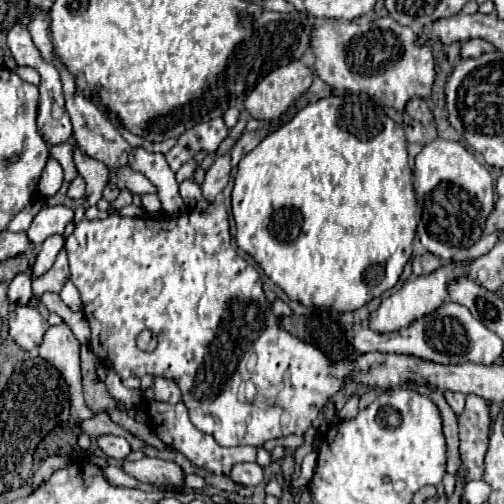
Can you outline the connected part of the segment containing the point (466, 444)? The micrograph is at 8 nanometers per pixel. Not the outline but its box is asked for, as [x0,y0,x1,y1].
[458,393,492,483]

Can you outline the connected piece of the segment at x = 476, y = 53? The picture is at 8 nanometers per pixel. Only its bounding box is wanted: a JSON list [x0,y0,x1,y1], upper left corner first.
[460,39,494,59]

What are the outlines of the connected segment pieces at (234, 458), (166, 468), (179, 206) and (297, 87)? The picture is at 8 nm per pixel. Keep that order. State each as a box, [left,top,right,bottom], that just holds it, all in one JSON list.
[[144,389,256,475],[122,457,186,489],[128,147,184,215],[244,61,312,119]]

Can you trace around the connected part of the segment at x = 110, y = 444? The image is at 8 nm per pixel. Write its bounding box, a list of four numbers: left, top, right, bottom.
[98,435,130,459]

